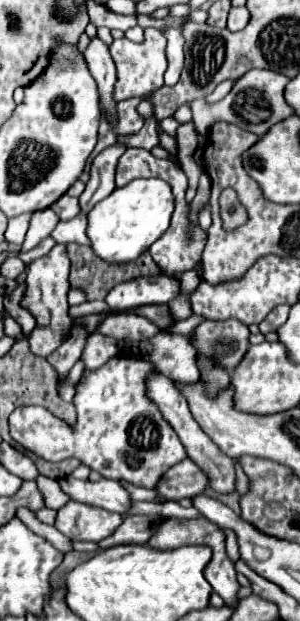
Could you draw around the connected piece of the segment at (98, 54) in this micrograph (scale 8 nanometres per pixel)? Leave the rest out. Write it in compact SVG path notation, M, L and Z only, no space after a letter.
M94 36L94 38L90 38L84 58L86 58L88 68L94 74L94 80L98 84L100 106L106 108L110 114L114 114L116 102L112 98L112 88L114 88L114 78L116 78L116 66L108 52L108 46L98 36Z

